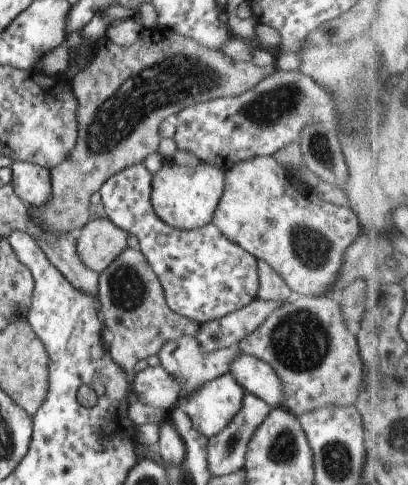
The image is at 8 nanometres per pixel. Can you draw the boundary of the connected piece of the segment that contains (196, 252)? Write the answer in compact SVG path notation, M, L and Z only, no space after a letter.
M134 163L107 178L99 194L105 217L137 238L139 252L159 280L169 309L201 325L238 310L256 298L257 259L220 234L211 222L189 231L164 224L149 201L151 178L142 163Z

